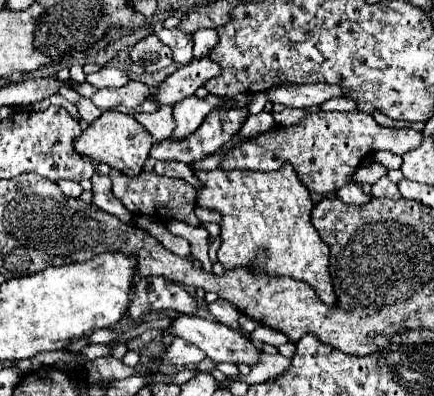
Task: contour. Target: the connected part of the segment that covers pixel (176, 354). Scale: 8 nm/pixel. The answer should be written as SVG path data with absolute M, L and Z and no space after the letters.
M175 337L173 343L167 347L167 351L163 353L163 361L175 363L175 365L185 365L185 367L195 365L195 363L203 361L205 357L207 355L199 347L187 343L187 341L179 339L179 337Z

